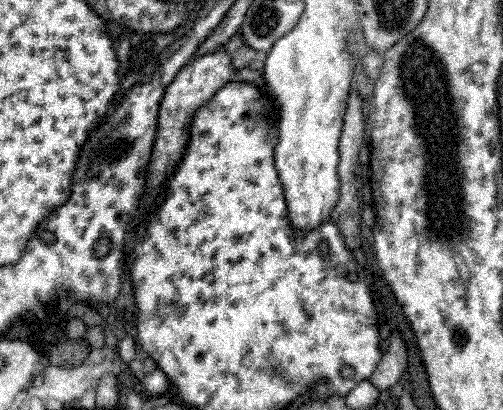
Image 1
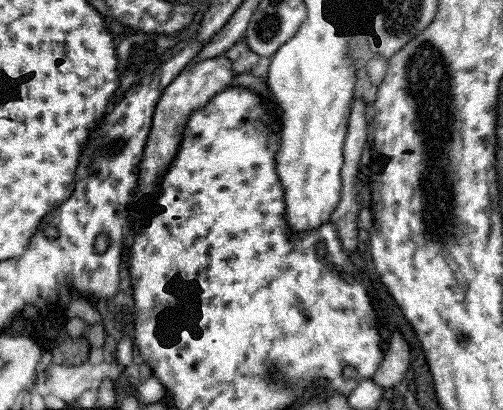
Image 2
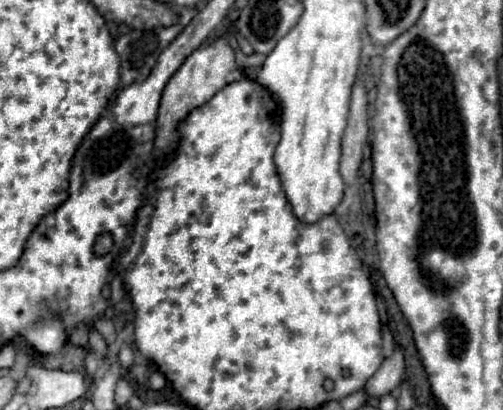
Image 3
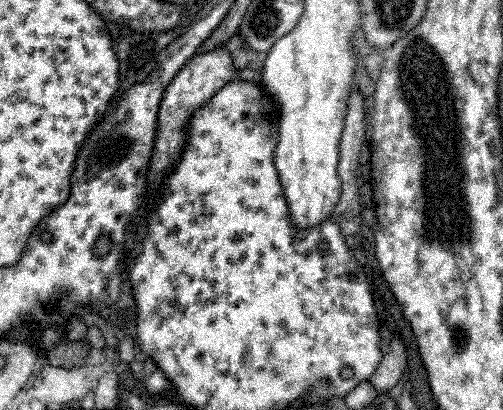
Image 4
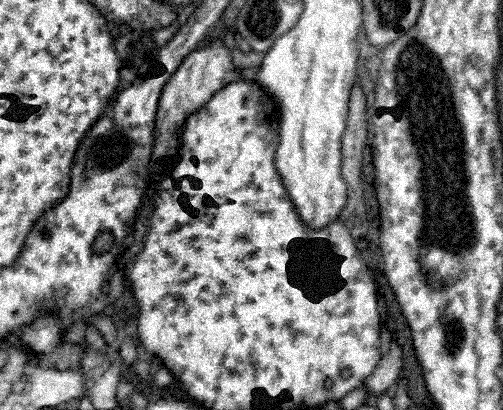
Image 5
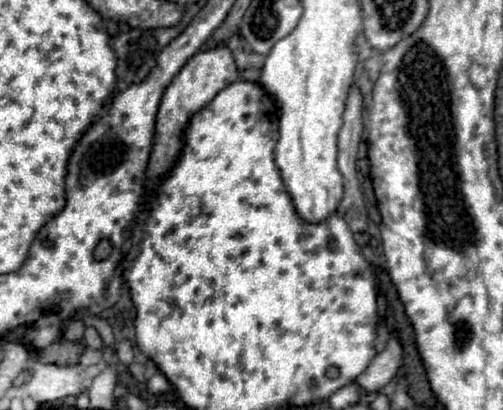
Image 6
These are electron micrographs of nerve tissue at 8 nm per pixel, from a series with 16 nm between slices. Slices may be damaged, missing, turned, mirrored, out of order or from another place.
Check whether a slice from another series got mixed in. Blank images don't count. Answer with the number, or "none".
none

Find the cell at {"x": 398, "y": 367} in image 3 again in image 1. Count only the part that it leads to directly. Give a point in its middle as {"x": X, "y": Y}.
{"x": 391, "y": 367}

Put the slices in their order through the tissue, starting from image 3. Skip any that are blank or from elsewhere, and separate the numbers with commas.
3, 5, 6, 4, 1, 2

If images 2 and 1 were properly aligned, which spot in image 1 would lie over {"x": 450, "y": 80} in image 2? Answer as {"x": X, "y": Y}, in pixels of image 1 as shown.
{"x": 446, "y": 81}

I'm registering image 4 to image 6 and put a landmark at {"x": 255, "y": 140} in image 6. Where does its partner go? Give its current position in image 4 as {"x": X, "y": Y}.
{"x": 255, "y": 141}

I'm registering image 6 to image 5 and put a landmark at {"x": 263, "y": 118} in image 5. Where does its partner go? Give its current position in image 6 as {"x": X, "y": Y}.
{"x": 264, "y": 115}

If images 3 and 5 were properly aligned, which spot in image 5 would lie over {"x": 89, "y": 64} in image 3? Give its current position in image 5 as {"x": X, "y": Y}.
{"x": 91, "y": 63}

